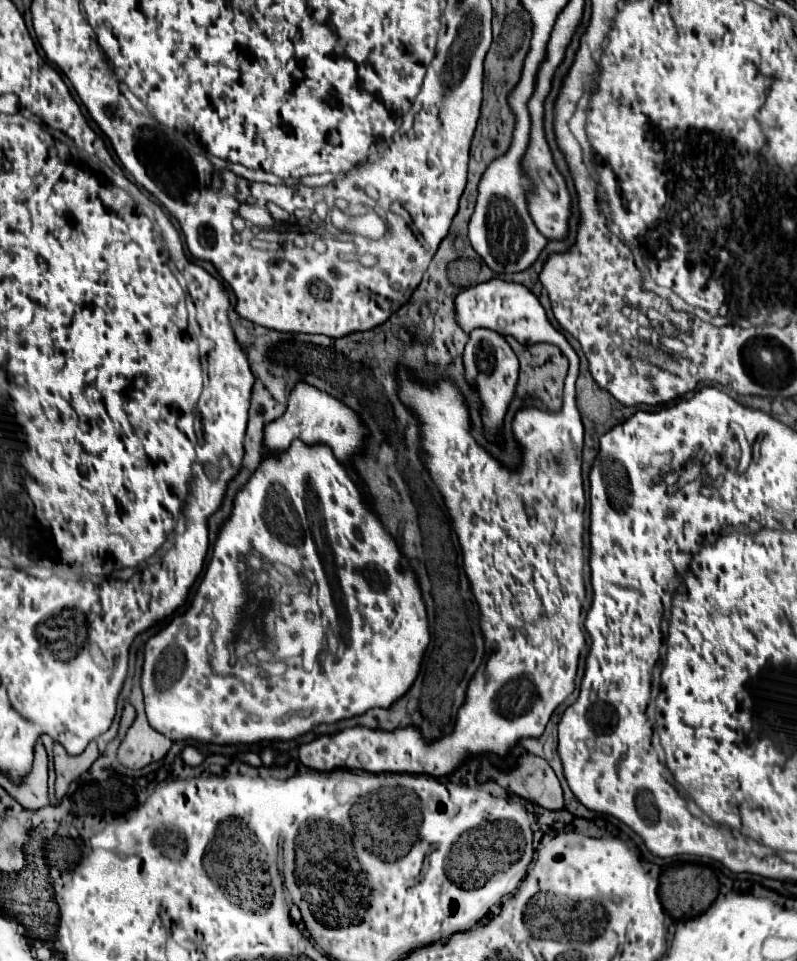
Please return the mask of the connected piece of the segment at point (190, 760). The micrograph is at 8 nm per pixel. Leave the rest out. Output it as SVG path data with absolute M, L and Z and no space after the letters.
M185 747L185 751L183 751L183 761L187 763L187 765L191 765L191 767L195 767L195 765L199 765L201 761L203 761L203 755L195 749L195 747Z

